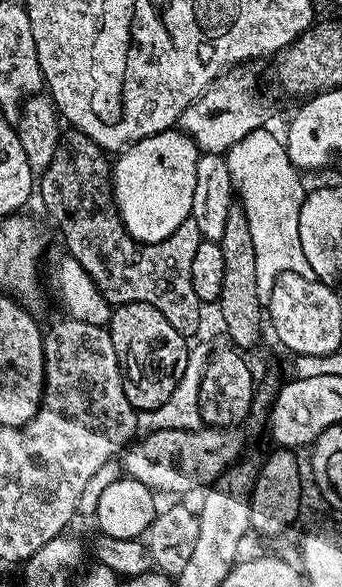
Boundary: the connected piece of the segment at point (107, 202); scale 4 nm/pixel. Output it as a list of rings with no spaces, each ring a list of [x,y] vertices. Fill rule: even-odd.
[[[65,131],[61,141],[55,147],[55,155],[51,155],[51,167],[39,177],[39,197],[45,204],[47,212],[53,216],[61,237],[65,240],[68,256],[74,257],[81,265],[81,271],[91,275],[95,287],[101,292],[110,306],[116,307],[127,303],[147,303],[155,307],[187,339],[193,339],[201,329],[201,310],[203,304],[191,287],[191,263],[203,240],[199,227],[195,227],[192,219],[184,221],[167,239],[154,245],[143,245],[125,230],[117,207],[111,196],[111,165],[100,145],[97,145],[86,133]]]

